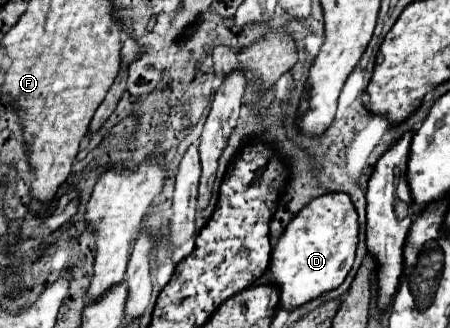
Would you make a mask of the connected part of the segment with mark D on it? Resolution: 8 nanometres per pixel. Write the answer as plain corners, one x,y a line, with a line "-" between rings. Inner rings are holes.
345,193
321,195
299,211
271,253
267,283
279,289
279,309
293,311
345,281
355,261
357,229
357,211

